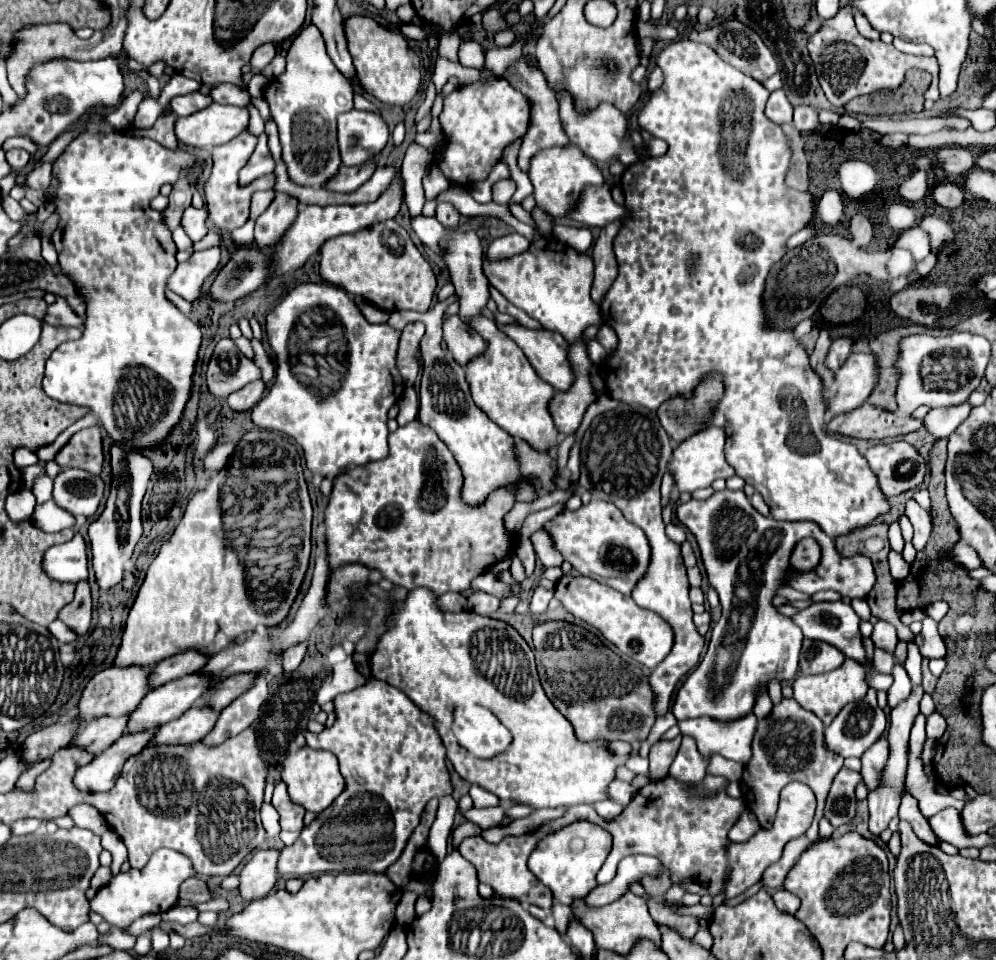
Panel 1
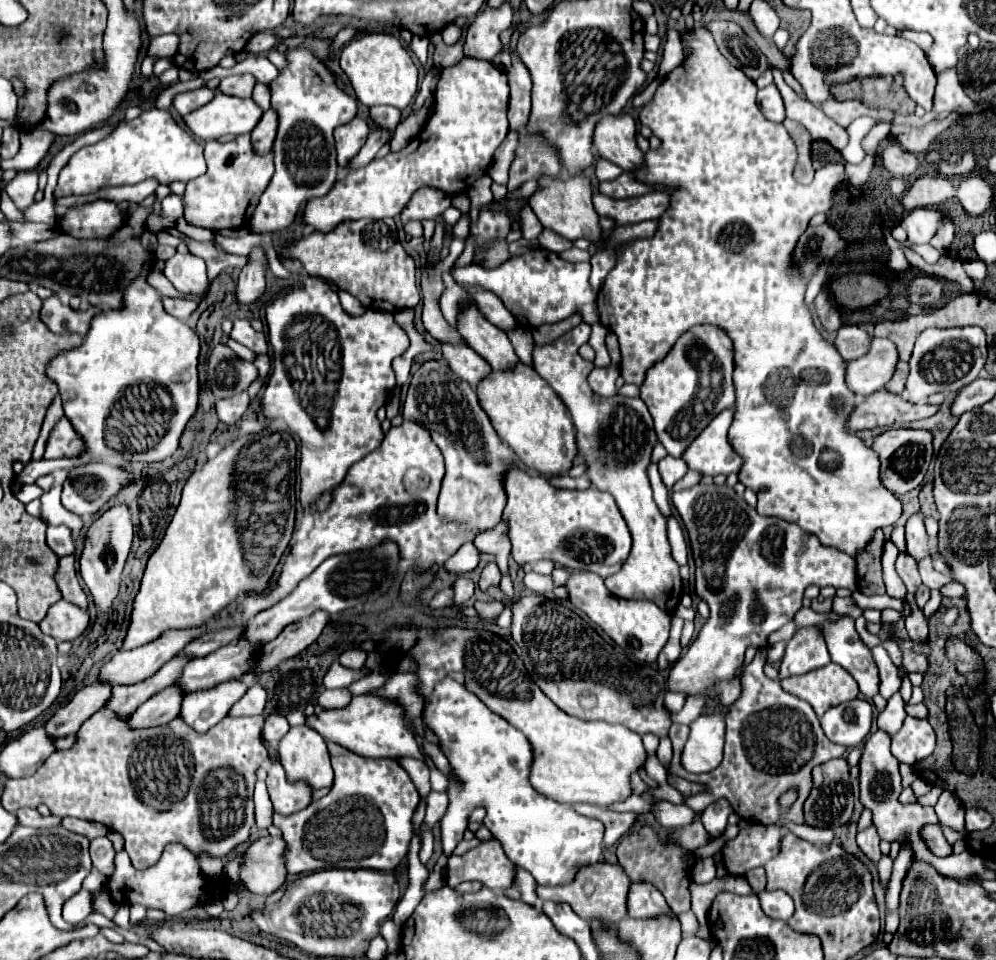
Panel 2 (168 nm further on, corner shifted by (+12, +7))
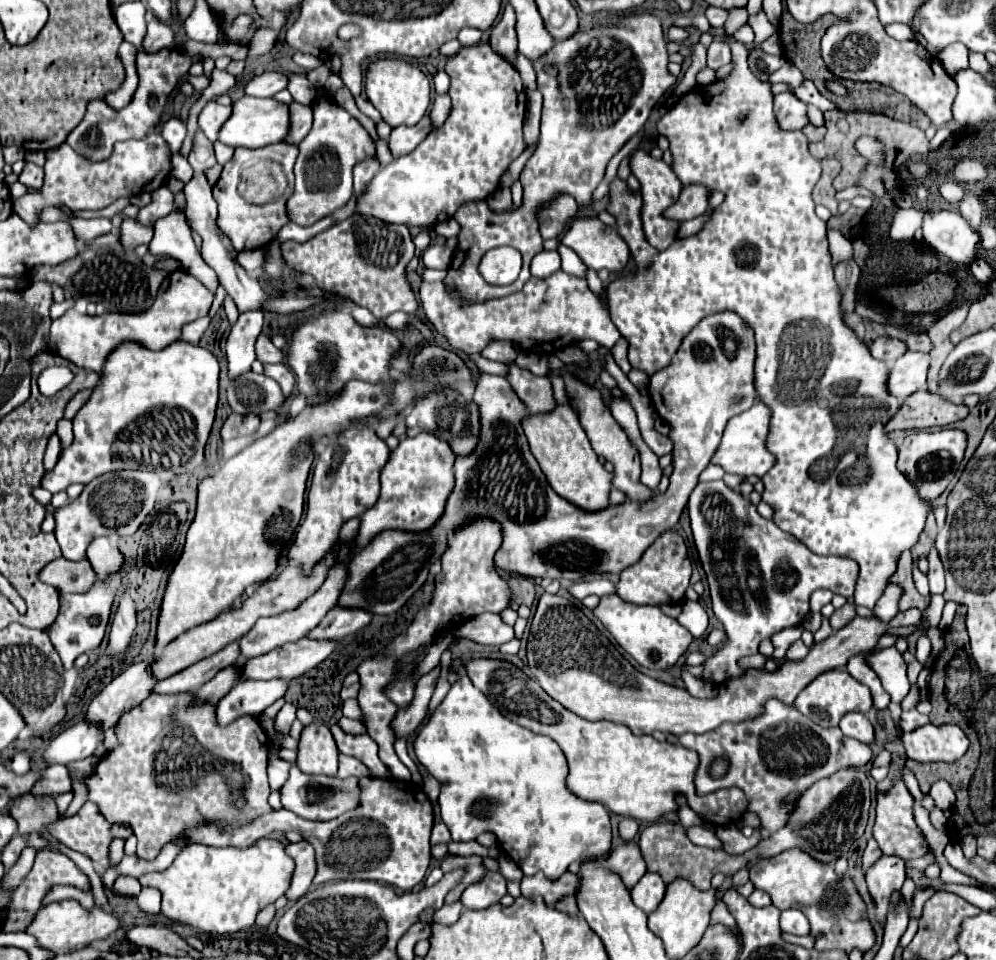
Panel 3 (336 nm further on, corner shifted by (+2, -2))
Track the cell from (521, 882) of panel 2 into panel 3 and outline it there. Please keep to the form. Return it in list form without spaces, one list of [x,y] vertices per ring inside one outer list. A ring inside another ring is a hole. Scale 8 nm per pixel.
[[[500,856],[500,870],[502,870],[502,876],[506,876],[508,880],[522,880],[522,870],[518,870],[518,866],[514,862],[510,862],[510,858],[506,856]]]

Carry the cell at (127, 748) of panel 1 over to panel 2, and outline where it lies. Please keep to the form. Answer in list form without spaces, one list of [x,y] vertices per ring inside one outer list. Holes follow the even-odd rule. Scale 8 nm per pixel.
[[[166,687],[154,697],[150,697],[146,703],[142,703],[130,717],[128,717],[128,727],[130,729],[146,729],[146,727],[158,727],[166,725],[176,717],[180,711],[180,693],[176,689]]]

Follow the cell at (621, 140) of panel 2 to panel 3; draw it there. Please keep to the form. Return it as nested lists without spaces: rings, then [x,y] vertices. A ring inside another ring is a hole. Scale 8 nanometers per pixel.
[[[638,150],[634,156],[632,156],[632,174],[640,180],[640,192],[642,192],[642,198],[644,198],[644,206],[642,206],[642,222],[644,222],[644,234],[646,234],[646,240],[650,242],[650,246],[654,246],[656,250],[666,250],[666,246],[672,246],[676,240],[678,240],[678,230],[680,230],[680,222],[678,220],[670,220],[670,218],[664,218],[664,210],[668,206],[672,206],[680,192],[682,192],[682,182],[678,180],[676,172],[662,160],[654,160],[648,152],[644,150]]]

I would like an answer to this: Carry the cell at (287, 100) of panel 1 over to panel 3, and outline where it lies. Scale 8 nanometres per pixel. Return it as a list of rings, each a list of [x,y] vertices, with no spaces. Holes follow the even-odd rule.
[[[318,96],[312,106],[314,126],[310,134],[298,144],[300,156],[294,168],[296,188],[288,200],[290,220],[300,226],[312,226],[320,218],[326,218],[334,210],[342,208],[352,198],[352,168],[358,162],[376,158],[372,136],[340,104],[330,102],[328,96]]]

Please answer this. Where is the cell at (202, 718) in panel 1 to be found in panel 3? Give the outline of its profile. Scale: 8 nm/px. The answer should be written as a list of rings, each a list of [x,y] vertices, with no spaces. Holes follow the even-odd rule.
[[[284,678],[242,680],[226,694],[226,698],[218,702],[218,724],[230,724],[242,714],[258,716],[278,698],[282,698],[286,690],[288,682]]]

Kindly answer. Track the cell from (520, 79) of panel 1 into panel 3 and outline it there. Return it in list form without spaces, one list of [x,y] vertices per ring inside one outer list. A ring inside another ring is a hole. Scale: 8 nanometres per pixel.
[[[558,196],[540,216],[540,234],[544,240],[558,238],[576,216],[578,204],[570,196]]]

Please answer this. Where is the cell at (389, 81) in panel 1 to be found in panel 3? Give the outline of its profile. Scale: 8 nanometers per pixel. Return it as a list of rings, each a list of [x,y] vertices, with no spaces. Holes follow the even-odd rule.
[[[384,58],[370,64],[366,72],[366,94],[374,108],[380,112],[382,120],[392,128],[402,124],[416,124],[428,112],[430,106],[430,82],[426,74],[418,66],[408,64],[404,60]]]

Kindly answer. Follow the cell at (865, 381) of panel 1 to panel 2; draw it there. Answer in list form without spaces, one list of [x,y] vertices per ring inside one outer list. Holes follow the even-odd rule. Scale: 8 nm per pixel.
[[[872,339],[870,351],[846,363],[846,385],[852,393],[866,397],[880,391],[892,377],[898,363],[896,347],[888,339]]]

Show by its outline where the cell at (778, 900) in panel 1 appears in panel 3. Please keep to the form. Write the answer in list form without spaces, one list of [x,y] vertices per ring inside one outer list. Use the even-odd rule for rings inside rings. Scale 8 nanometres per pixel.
[[[784,910],[780,916],[782,932],[794,934],[794,936],[808,936],[810,924],[806,922],[806,916],[800,914],[800,910]]]

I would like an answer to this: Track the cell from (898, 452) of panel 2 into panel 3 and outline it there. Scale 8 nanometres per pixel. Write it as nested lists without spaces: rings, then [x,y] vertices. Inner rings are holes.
[[[936,430],[936,432],[918,432],[904,440],[898,448],[898,470],[916,486],[924,500],[936,500],[952,480],[960,474],[964,460],[964,450],[968,446],[968,434],[964,430]]]

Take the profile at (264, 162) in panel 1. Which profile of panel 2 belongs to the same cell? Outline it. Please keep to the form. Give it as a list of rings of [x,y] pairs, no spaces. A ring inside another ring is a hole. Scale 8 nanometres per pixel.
[[[272,109],[262,115],[262,119],[258,121],[258,125],[250,133],[250,137],[252,137],[252,147],[258,155],[270,153],[272,141],[276,137],[276,113],[272,113]]]

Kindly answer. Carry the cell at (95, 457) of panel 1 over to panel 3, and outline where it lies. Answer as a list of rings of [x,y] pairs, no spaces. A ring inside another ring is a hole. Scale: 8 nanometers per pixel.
[[[62,420],[62,422],[58,422],[58,430],[56,430],[56,434],[62,438],[62,448],[66,448],[66,446],[70,446],[70,442],[72,442],[72,430],[70,430],[70,420]]]

